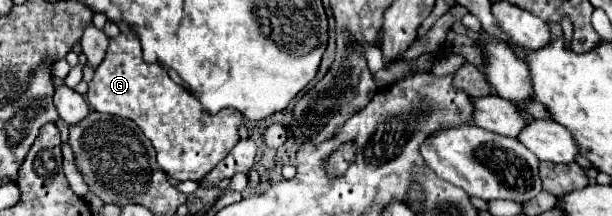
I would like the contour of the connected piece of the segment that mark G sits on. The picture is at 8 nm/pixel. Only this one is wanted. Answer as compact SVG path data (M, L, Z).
M134 32L110 38L108 52L88 84L86 98L96 112L134 120L156 148L158 166L166 172L166 176L180 182L200 182L240 140L238 130L242 124L242 114L234 108L224 108L218 114L208 116L186 88L170 80L164 68L142 60L140 40Z

